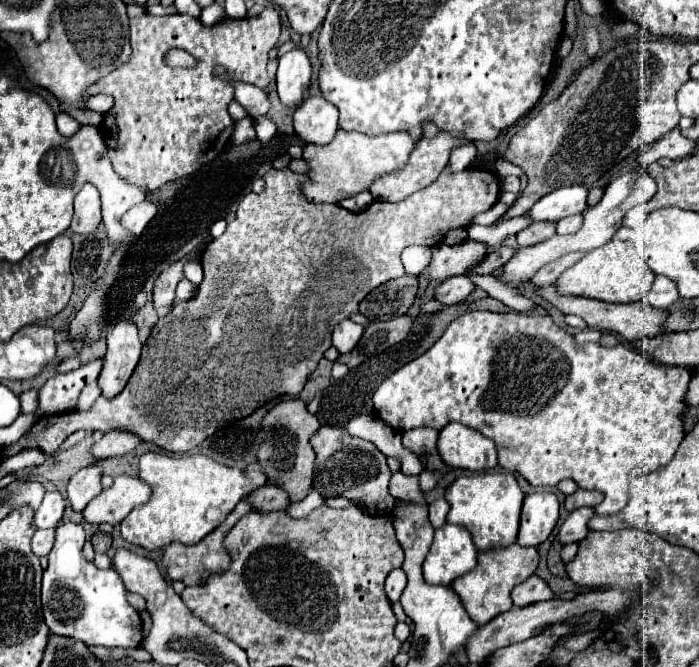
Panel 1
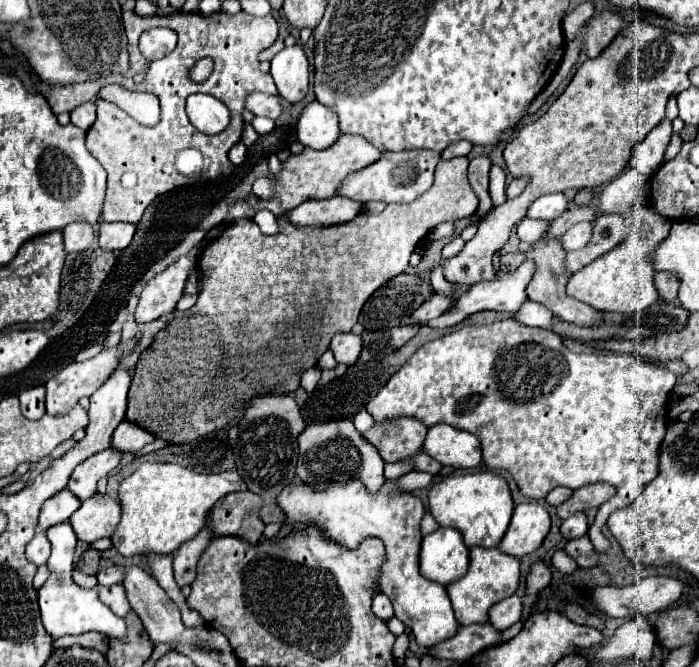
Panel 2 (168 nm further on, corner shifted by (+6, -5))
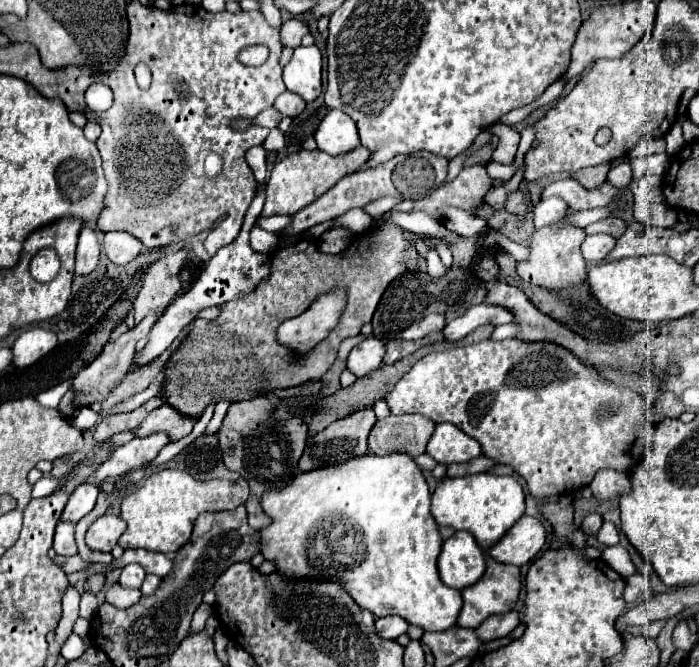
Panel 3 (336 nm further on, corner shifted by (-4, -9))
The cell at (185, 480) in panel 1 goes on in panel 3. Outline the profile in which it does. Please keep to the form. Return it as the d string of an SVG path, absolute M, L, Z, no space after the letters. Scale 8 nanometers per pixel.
M160 470L154 472L150 478L144 480L144 484L140 488L136 488L134 492L130 492L128 496L124 496L120 510L122 510L122 518L126 520L128 528L126 532L120 536L118 544L122 548L144 548L144 550L152 550L152 552L178 552L190 538L192 534L192 526L194 520L198 518L198 514L202 512L222 512L222 510L234 510L240 504L244 504L248 500L248 482L244 482L244 478L238 478L234 482L230 480L208 480L208 482L200 482L194 480L188 472L180 472L180 470Z

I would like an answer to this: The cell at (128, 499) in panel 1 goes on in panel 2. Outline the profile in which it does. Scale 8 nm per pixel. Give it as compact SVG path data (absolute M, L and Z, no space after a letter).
M94 494L92 498L84 500L76 514L70 518L70 524L78 536L92 544L98 538L112 536L122 514L122 504L118 498L108 494Z

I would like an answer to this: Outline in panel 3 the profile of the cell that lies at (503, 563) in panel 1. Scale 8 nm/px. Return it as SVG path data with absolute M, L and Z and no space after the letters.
M486 554L486 572L484 572L484 576L476 584L462 590L464 606L458 614L456 624L462 626L462 628L478 628L488 616L510 612L514 608L514 604L518 602L518 594L520 594L520 568L500 564L492 556Z

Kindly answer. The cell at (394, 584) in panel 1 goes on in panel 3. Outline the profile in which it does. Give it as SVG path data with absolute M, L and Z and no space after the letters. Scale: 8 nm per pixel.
M378 618L376 620L376 634L384 640L396 640L406 630L408 630L408 622L404 622L402 618Z

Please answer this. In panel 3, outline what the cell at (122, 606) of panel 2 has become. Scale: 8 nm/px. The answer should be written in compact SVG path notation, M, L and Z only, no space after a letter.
M118 582L106 590L106 600L116 608L130 608L132 604L136 604L140 600L140 596L142 596L140 590L120 586Z

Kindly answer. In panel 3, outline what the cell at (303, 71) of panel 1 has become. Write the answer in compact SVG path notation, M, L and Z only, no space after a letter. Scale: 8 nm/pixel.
M298 46L292 60L284 66L284 84L290 92L300 94L306 102L312 102L322 92L322 54L318 46Z

